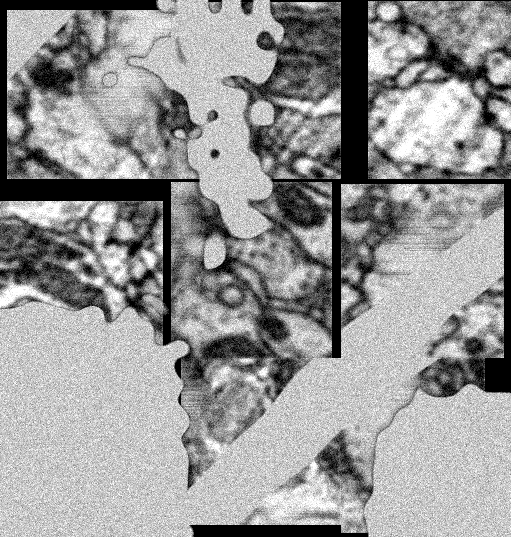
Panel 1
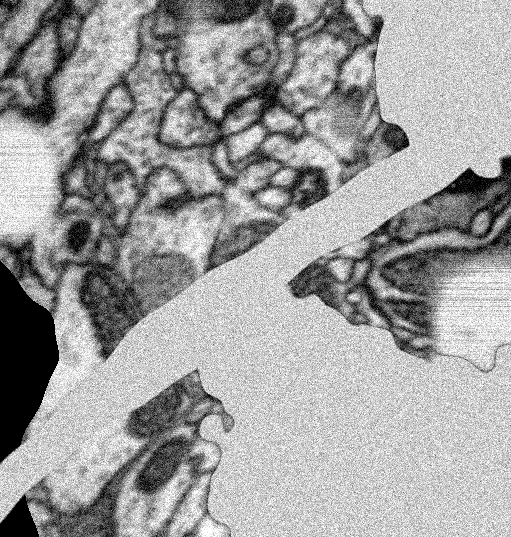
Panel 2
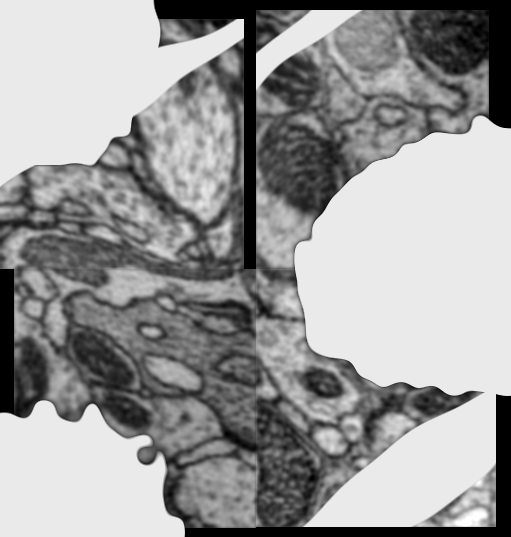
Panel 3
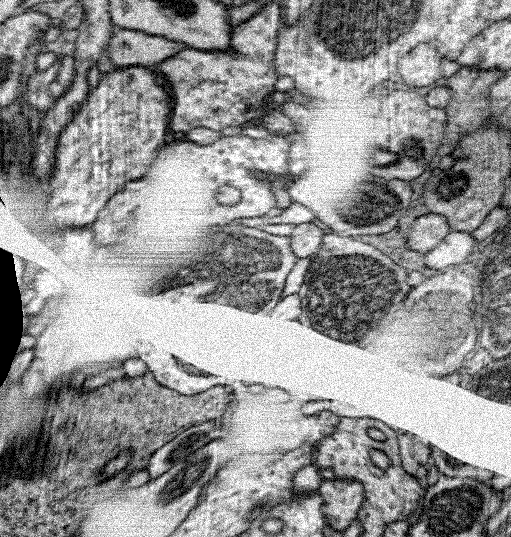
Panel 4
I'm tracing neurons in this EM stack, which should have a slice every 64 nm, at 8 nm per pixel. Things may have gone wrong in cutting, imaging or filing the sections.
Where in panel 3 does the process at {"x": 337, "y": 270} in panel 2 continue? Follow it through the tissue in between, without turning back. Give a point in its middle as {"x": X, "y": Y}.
{"x": 35, "y": 280}

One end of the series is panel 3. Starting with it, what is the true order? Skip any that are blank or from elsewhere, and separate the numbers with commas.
3, 4, 1, 2

